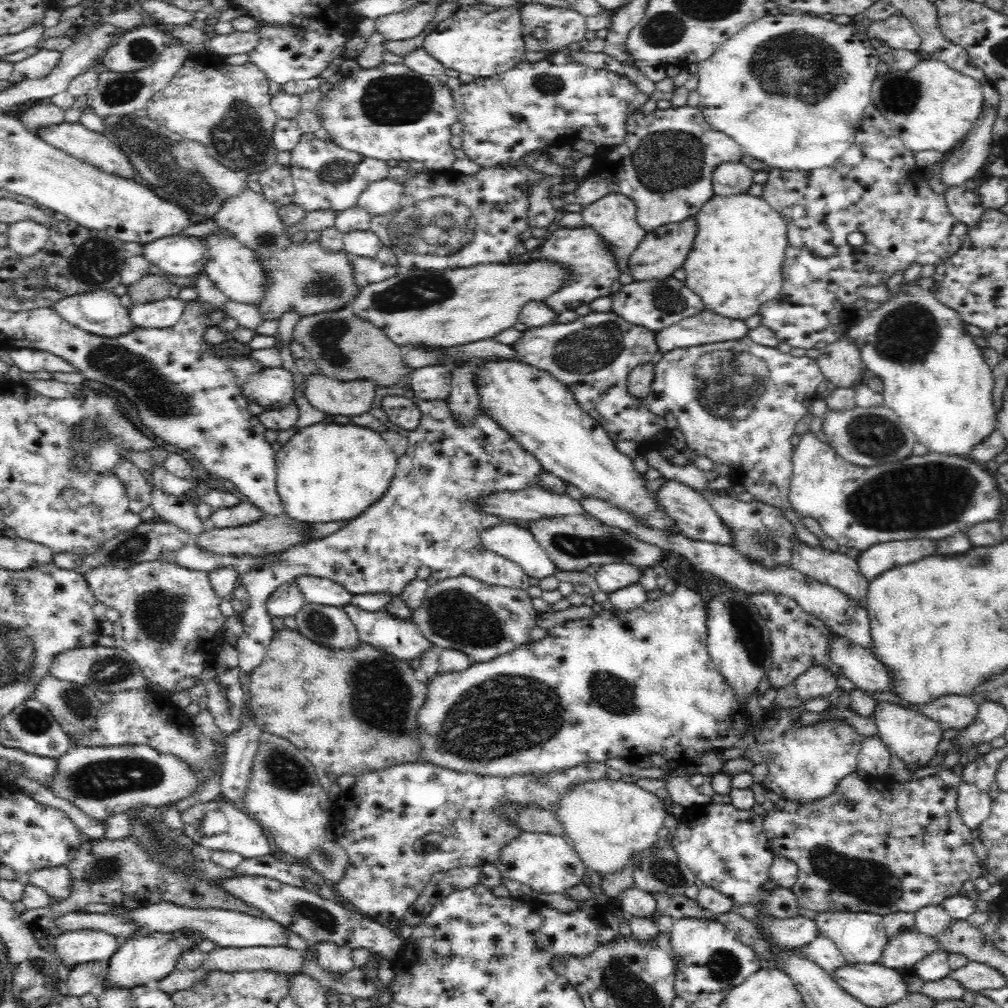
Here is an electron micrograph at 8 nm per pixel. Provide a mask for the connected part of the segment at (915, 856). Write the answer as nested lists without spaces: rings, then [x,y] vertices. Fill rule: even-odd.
[[[855,773],[844,778],[838,784],[836,790],[824,798],[809,802],[800,803],[780,799],[775,802],[774,807],[766,811],[762,818],[762,826],[765,835],[768,837],[770,848],[775,857],[784,857],[797,864],[798,878],[791,886],[800,907],[809,908],[816,912],[870,912],[874,915],[887,916],[894,912],[910,912],[915,914],[919,908],[940,905],[948,897],[961,894],[962,885],[968,880],[976,880],[983,876],[984,870],[977,863],[972,846],[972,829],[966,827],[960,818],[957,805],[956,788],[948,787],[938,775],[928,776],[920,780],[906,780],[898,783],[890,775],[874,776],[872,779],[860,780]]]

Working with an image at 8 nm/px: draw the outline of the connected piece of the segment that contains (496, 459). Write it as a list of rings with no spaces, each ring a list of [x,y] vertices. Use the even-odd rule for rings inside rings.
[[[400,384],[394,386],[381,386],[375,390],[373,403],[368,410],[372,416],[386,426],[389,431],[400,433],[408,440],[406,453],[397,457],[397,467],[388,490],[382,498],[369,506],[362,514],[351,519],[344,528],[337,530],[330,536],[316,539],[310,542],[296,544],[292,548],[286,548],[280,552],[266,554],[266,562],[260,568],[250,568],[244,572],[242,584],[249,594],[249,606],[243,612],[240,623],[243,625],[242,635],[236,648],[239,653],[239,669],[245,675],[252,674],[266,656],[272,638],[274,627],[267,615],[266,599],[279,588],[281,584],[299,576],[313,576],[330,579],[343,586],[350,594],[382,594],[399,595],[410,580],[416,578],[416,572],[422,566],[428,566],[432,576],[439,581],[456,576],[471,576],[486,584],[498,585],[508,588],[518,588],[526,591],[530,577],[524,573],[524,569],[516,563],[500,555],[489,551],[481,543],[480,533],[487,528],[492,528],[501,522],[502,518],[490,513],[480,511],[478,500],[484,500],[490,496],[490,492],[502,492],[504,490],[522,490],[530,486],[540,486],[540,474],[544,468],[538,459],[531,455],[510,437],[509,432],[502,429],[494,419],[488,416],[486,411],[480,411],[471,423],[460,425],[450,415],[447,400],[422,400],[415,396],[414,391]],[[385,396],[405,396],[412,400],[420,409],[420,424],[414,430],[406,430],[398,427],[388,420],[382,410],[382,399]]]

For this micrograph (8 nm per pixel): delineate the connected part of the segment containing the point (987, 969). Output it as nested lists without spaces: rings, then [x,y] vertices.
[[[968,961],[966,966],[951,970],[947,976],[959,982],[965,990],[980,994],[984,989],[1004,988],[1007,979],[995,968],[981,962]]]

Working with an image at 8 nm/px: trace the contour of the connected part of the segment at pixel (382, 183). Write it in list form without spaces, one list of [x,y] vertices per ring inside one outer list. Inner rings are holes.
[[[386,178],[371,183],[361,193],[357,206],[372,216],[389,216],[400,209],[402,196],[403,186],[394,178]]]

